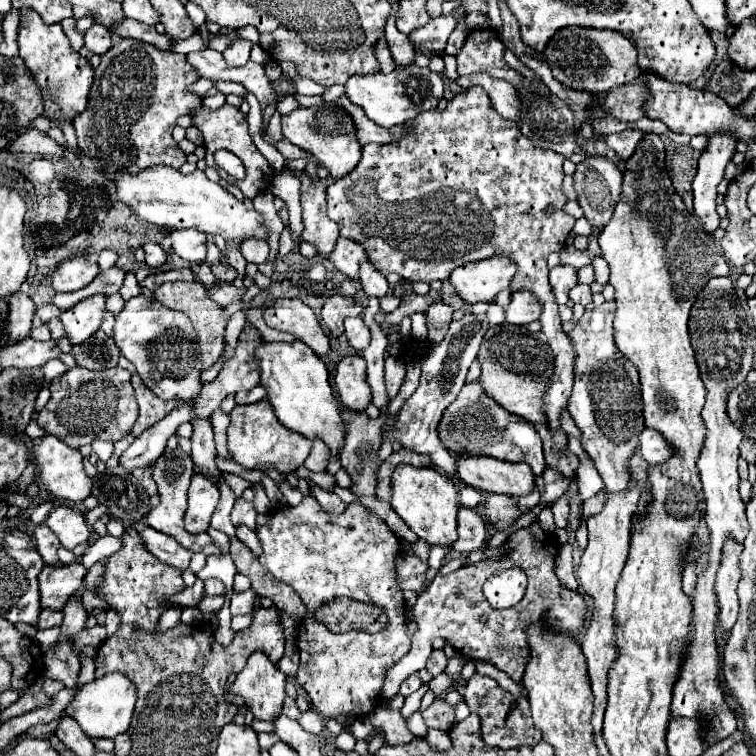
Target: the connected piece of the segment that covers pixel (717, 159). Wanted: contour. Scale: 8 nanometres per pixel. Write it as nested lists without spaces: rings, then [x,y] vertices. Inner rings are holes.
[[[714,133],[714,137],[708,137],[708,147],[698,159],[698,173],[692,181],[694,213],[700,217],[708,233],[712,233],[720,221],[720,215],[716,213],[716,187],[724,179],[724,167],[736,153],[736,143],[734,137]]]

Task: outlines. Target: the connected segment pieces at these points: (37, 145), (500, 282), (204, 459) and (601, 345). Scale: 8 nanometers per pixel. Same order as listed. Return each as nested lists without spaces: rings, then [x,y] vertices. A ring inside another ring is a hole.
[[[32,127],[26,133],[22,133],[16,141],[12,141],[10,151],[34,153],[34,155],[42,155],[42,157],[64,157],[66,155],[66,147],[56,143],[44,131],[38,131]]]
[[[498,255],[488,257],[486,261],[474,261],[470,265],[456,267],[450,275],[450,283],[466,303],[490,303],[502,289],[510,287],[514,273],[514,261]]]
[[[194,419],[190,421],[192,425],[192,459],[194,465],[198,467],[198,473],[204,477],[212,479],[214,483],[220,477],[220,471],[216,469],[214,457],[216,457],[216,447],[214,447],[214,433],[212,433],[212,423],[210,419]]]
[[[602,303],[586,311],[574,331],[568,333],[576,347],[574,361],[574,389],[570,395],[568,411],[582,431],[582,447],[592,457],[604,485],[610,493],[624,491],[630,475],[626,465],[638,445],[638,433],[646,429],[642,421],[642,393],[638,369],[614,345],[614,309],[616,303]]]

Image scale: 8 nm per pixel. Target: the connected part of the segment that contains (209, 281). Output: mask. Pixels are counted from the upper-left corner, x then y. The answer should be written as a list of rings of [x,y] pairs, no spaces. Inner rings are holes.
[[[196,263],[196,265],[192,265],[190,269],[194,271],[196,281],[200,281],[204,287],[212,287],[212,285],[218,283],[216,277],[214,277],[214,273],[212,273],[212,269],[210,269],[210,265],[206,265],[206,263]]]

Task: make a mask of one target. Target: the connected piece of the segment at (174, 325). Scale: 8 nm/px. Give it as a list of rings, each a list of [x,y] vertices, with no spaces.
[[[132,297],[130,301],[126,301],[122,313],[116,317],[114,341],[122,355],[134,363],[144,385],[156,397],[162,397],[164,401],[180,399],[180,403],[190,403],[198,397],[202,389],[202,357],[198,349],[198,335],[194,333],[192,321],[182,311],[170,309],[154,297]]]

